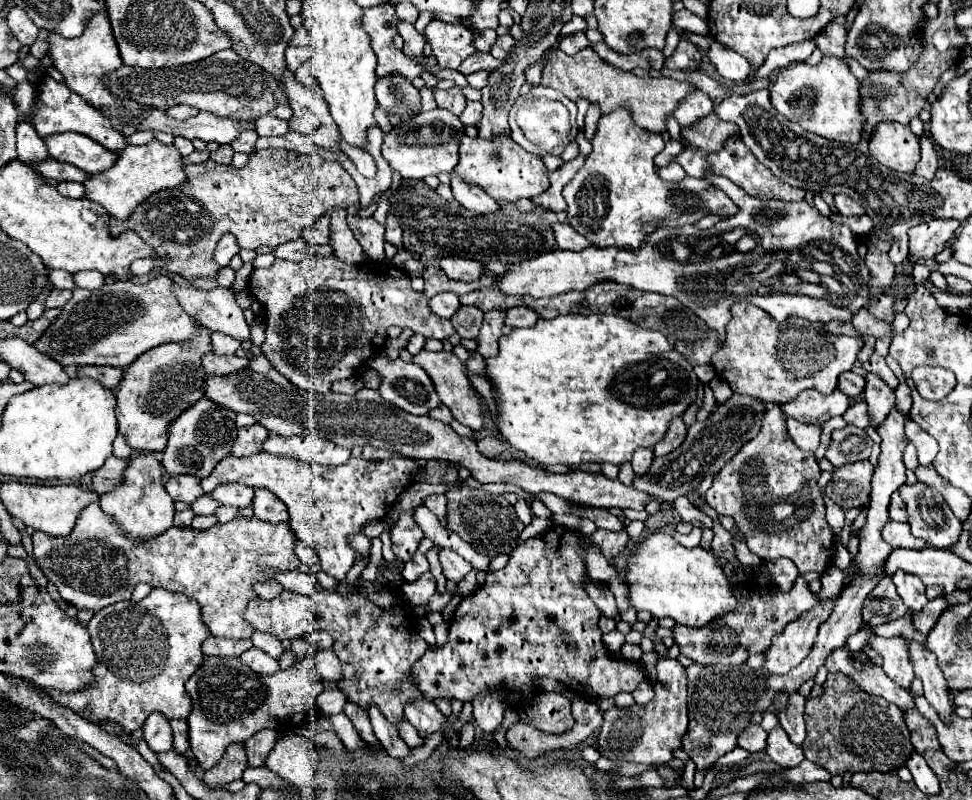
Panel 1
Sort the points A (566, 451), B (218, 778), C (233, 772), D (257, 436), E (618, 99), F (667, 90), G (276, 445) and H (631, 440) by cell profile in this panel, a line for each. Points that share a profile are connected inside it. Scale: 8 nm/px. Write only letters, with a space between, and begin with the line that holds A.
A H
B C
D
E F
G

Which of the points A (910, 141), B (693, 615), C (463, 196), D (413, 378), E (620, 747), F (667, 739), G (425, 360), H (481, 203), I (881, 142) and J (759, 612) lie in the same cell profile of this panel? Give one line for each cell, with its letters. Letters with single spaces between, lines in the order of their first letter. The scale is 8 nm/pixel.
A I
B
C H
D
E F
G
J

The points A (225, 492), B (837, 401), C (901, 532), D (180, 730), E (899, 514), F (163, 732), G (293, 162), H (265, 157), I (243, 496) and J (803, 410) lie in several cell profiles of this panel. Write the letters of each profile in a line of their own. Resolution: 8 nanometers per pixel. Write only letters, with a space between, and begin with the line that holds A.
A I
B J
C
D
E
F
G H

